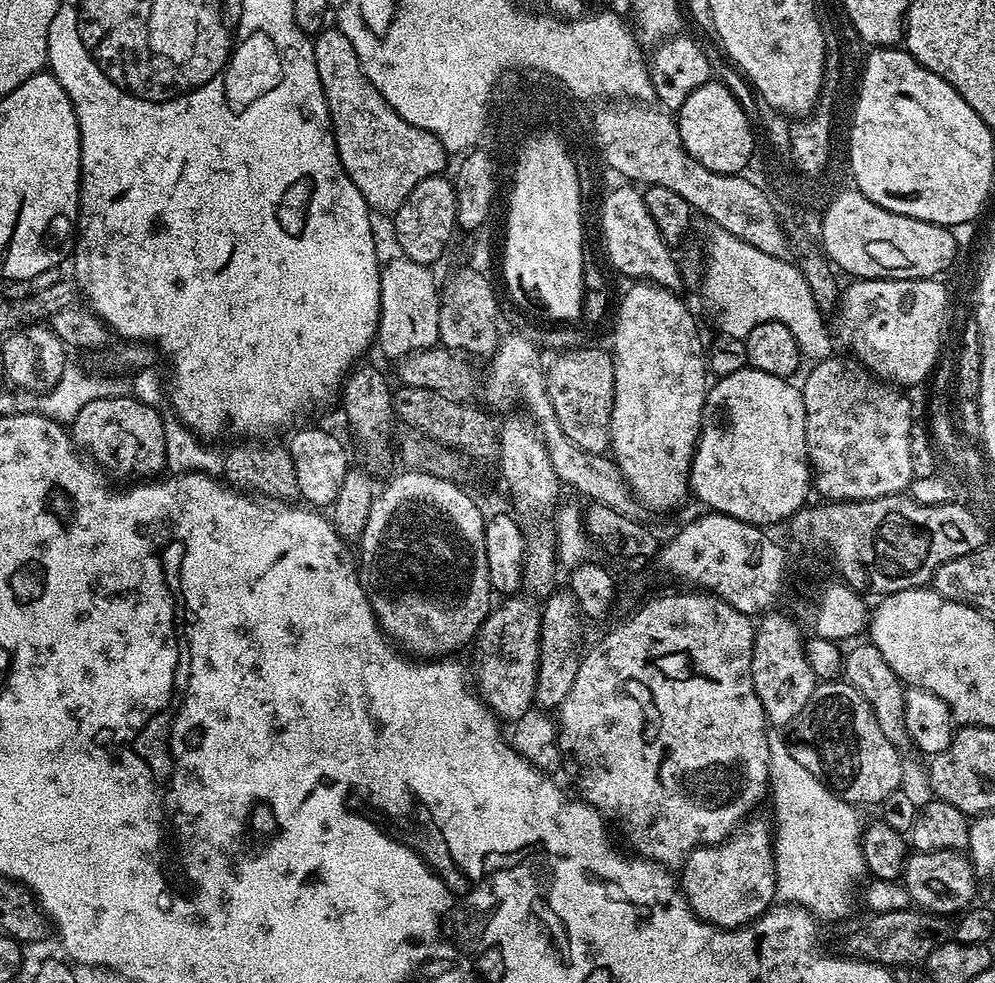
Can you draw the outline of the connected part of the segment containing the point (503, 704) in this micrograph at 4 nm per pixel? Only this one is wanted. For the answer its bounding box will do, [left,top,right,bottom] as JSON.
[474,598,541,722]

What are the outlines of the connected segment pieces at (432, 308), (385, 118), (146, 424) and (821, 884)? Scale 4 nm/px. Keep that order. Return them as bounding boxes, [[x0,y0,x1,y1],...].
[[375,258,440,358],[312,26,450,214],[72,394,167,482],[768,739,866,921]]

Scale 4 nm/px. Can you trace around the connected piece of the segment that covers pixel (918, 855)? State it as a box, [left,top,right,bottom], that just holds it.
[902,851,978,917]

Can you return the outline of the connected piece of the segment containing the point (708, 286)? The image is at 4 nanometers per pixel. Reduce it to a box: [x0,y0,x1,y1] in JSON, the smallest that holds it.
[698,226,833,362]

